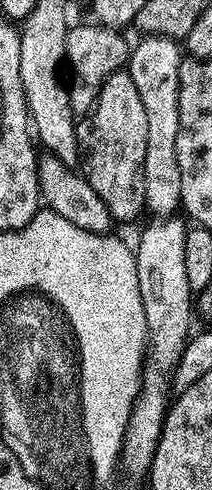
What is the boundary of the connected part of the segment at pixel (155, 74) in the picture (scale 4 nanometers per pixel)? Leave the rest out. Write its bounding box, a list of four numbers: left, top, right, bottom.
[127,35,183,215]

